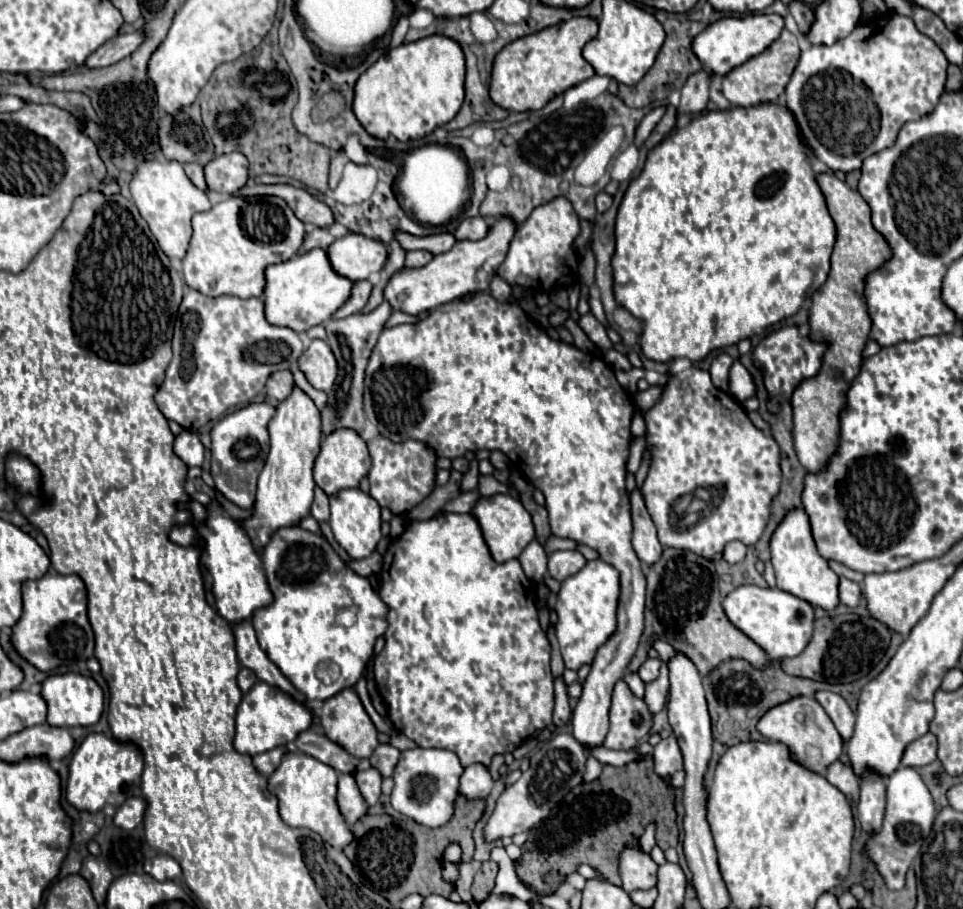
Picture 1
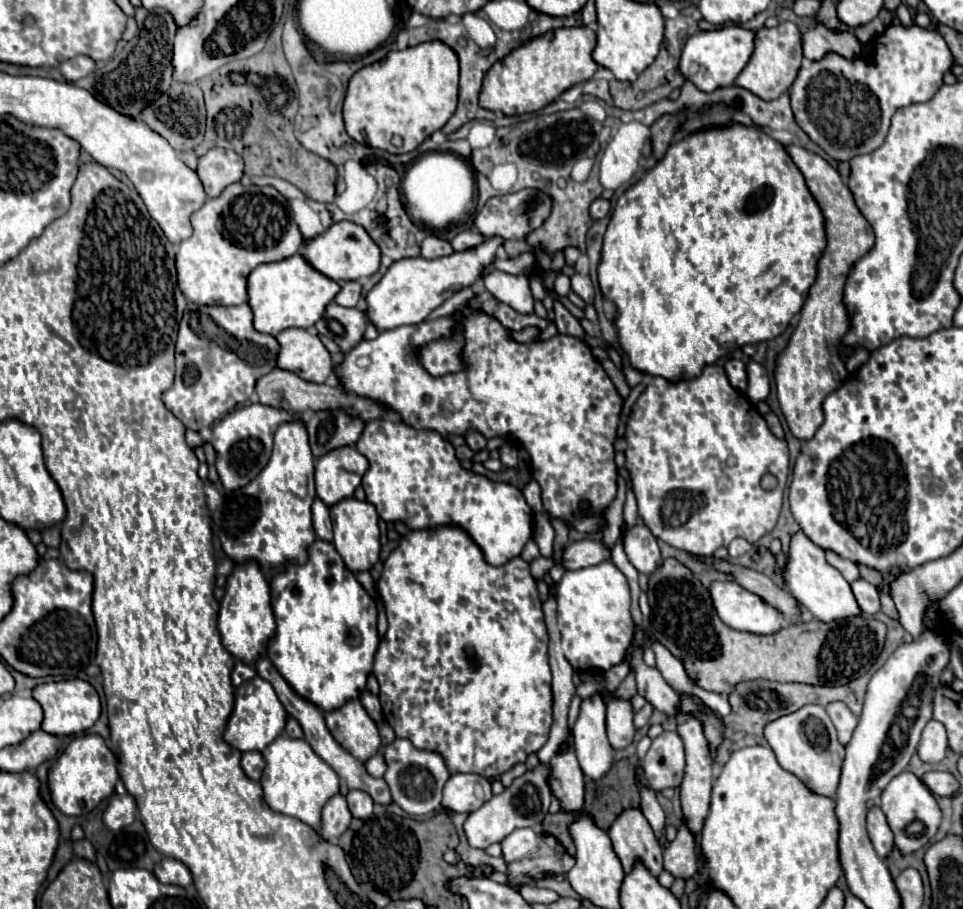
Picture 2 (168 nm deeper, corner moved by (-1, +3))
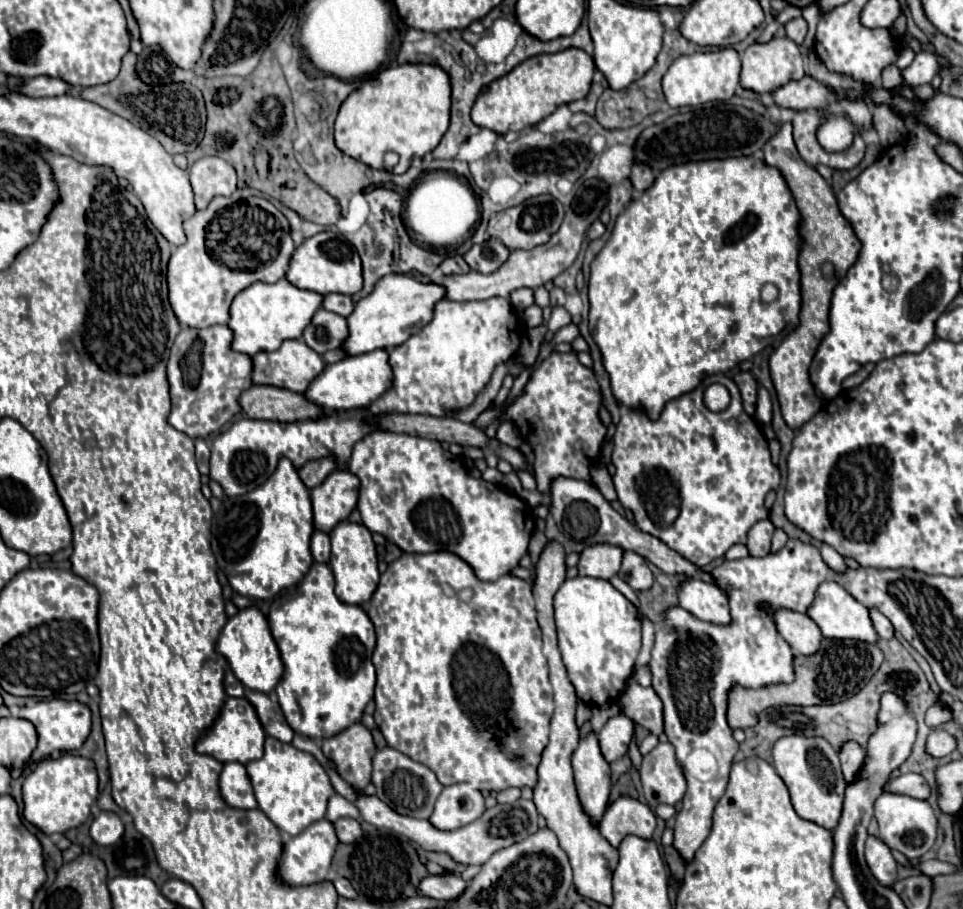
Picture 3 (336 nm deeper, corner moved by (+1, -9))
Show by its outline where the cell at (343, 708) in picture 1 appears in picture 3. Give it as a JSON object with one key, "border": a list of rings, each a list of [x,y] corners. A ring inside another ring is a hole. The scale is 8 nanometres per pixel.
{"border":[[[361,722],[351,724],[341,734],[323,738],[321,750],[337,764],[337,772],[347,784],[357,790],[363,790],[369,784],[375,744],[371,732]]]}

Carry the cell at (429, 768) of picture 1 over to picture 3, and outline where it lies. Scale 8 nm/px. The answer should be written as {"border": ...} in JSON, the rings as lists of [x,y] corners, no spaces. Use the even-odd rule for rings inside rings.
{"border":[[[389,746],[379,750],[373,758],[373,784],[377,788],[377,798],[381,798],[397,814],[405,814],[411,818],[429,818],[433,814],[435,800],[443,790],[433,770]]]}

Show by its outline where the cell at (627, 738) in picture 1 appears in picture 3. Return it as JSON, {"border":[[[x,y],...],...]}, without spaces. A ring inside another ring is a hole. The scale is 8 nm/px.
{"border":[[[625,716],[609,718],[597,736],[605,760],[613,762],[613,760],[625,756],[631,736],[633,736],[633,720],[629,720]]]}

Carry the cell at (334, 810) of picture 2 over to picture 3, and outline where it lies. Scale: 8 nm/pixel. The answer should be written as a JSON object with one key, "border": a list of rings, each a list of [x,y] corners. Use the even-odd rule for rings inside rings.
{"border":[[[327,818],[313,822],[301,834],[291,836],[289,840],[285,838],[285,846],[283,846],[283,854],[281,854],[281,862],[279,862],[279,870],[277,870],[281,880],[291,886],[307,886],[307,884],[323,882],[329,876],[331,858],[335,854],[337,844],[339,844],[339,840],[337,840],[335,826]]]}

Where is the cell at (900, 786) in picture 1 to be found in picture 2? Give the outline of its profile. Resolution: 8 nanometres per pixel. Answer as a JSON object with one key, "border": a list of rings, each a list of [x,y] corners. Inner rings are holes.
{"border":[[[903,772],[887,784],[881,794],[881,810],[887,816],[887,822],[895,834],[895,846],[903,854],[911,854],[925,846],[937,834],[937,828],[941,824],[941,810],[935,796],[911,772]]]}

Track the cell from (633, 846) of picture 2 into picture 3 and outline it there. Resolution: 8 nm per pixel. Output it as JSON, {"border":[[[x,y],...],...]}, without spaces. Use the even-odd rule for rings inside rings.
{"border":[[[619,798],[607,808],[599,828],[607,842],[613,848],[619,848],[623,838],[629,834],[649,840],[655,830],[655,814],[647,804],[641,804],[639,800]]]}

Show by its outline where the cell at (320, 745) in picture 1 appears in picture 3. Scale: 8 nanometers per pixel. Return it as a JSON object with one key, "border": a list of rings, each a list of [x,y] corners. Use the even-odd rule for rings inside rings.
{"border":[[[245,690],[247,700],[255,706],[257,716],[265,728],[265,732],[285,744],[289,744],[293,740],[293,728],[285,722],[285,716],[281,714],[281,706],[277,706],[277,700],[273,700],[271,696],[263,694],[263,692],[251,692]]]}

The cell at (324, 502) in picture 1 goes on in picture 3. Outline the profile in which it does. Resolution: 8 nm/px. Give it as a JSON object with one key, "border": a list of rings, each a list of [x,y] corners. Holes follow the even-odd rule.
{"border":[[[315,530],[311,536],[311,554],[315,558],[315,562],[323,562],[327,564],[327,560],[331,558],[331,544],[329,544],[329,536],[323,530]]]}

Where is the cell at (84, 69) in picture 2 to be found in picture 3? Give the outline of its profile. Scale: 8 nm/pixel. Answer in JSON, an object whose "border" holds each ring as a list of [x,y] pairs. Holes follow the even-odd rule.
{"border":[[[37,76],[37,78],[31,78],[27,80],[21,88],[23,94],[29,94],[29,96],[63,96],[71,90],[73,86],[61,78],[51,78],[51,76]]]}

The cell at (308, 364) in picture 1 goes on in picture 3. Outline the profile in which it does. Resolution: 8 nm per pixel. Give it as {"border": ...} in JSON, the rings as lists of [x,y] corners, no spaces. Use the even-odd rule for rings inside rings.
{"border":[[[302,339],[285,340],[281,348],[253,356],[255,384],[271,384],[277,388],[289,388],[299,394],[303,394],[309,388],[309,384],[323,372],[323,368],[325,368],[323,358],[313,348],[309,348]]]}

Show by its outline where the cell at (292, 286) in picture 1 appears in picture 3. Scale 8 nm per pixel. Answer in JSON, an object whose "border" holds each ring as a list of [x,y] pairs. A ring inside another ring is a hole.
{"border":[[[287,278],[275,284],[253,282],[249,288],[241,290],[231,306],[229,328],[233,330],[233,350],[255,356],[263,350],[277,350],[283,340],[301,338],[303,330],[311,324],[315,312],[321,308],[323,296],[311,290],[301,290],[293,286]]]}

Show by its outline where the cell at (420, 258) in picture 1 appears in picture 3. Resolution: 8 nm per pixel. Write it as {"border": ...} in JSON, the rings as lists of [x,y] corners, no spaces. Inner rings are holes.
{"border":[[[459,254],[445,258],[445,260],[439,264],[439,268],[443,270],[443,274],[467,274],[467,272],[471,270],[469,264],[467,264],[467,262],[463,260],[463,256],[459,256]]]}

